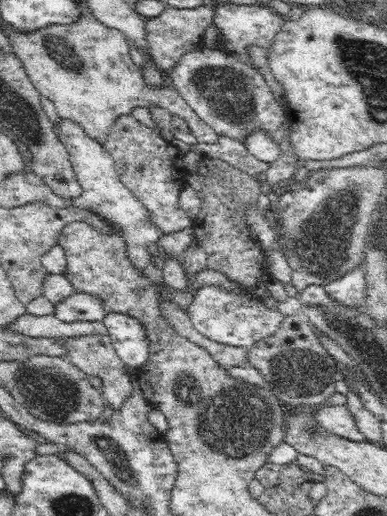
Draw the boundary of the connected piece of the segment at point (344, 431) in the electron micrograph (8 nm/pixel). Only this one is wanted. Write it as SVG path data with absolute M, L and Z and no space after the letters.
M325 404L324 406L319 406L313 412L313 417L320 428L340 438L352 441L361 438L355 418L346 404Z

